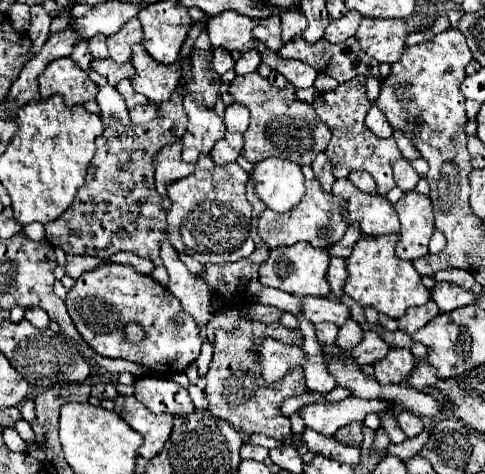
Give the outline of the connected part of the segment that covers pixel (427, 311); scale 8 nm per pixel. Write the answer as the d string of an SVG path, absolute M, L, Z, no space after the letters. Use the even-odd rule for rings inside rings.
M429 300L427 304L423 304L423 306L417 306L417 308L409 308L407 312L405 312L405 316L403 318L399 318L397 322L399 322L399 330L403 330L405 334L415 334L419 328L423 328L431 318L435 318L439 314L439 306L433 302L433 300Z

